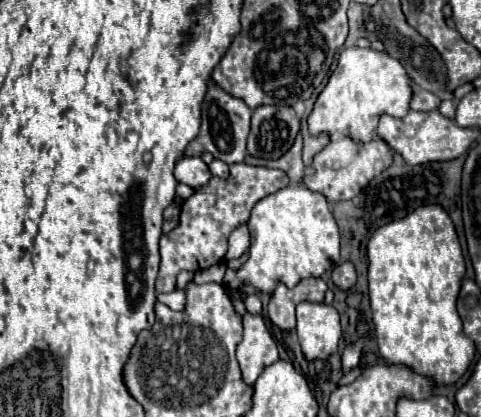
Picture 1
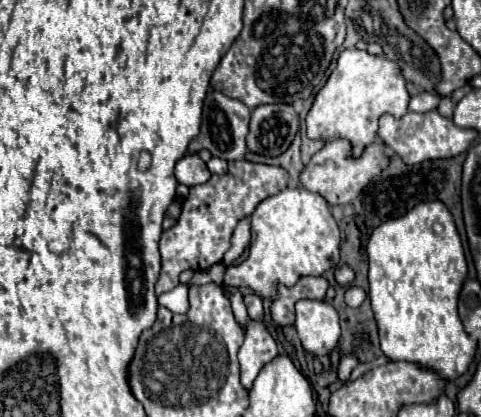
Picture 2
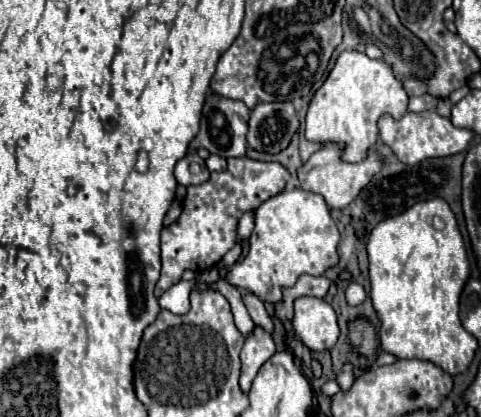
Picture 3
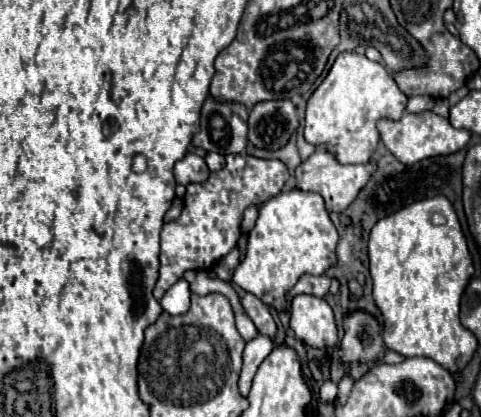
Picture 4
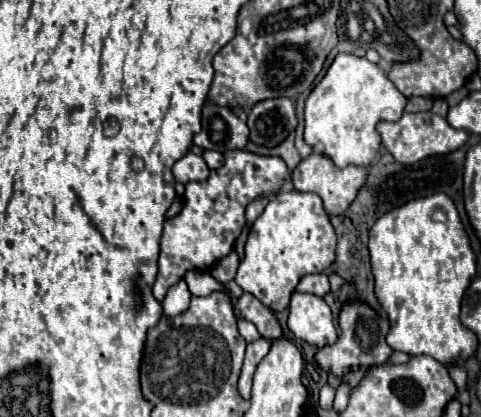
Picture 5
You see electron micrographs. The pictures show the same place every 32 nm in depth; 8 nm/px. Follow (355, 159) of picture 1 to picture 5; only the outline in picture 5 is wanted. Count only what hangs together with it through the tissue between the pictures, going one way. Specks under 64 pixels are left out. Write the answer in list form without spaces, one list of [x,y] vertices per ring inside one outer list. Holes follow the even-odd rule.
[[[312,152],[308,158],[304,158],[292,172],[294,188],[298,192],[314,192],[314,194],[318,194],[322,198],[322,202],[324,202],[324,210],[330,216],[338,216],[350,206],[350,202],[356,198],[360,186],[364,184],[364,180],[366,180],[366,168],[362,168],[362,166],[336,168],[330,158],[326,158],[324,154],[318,154],[318,152]]]

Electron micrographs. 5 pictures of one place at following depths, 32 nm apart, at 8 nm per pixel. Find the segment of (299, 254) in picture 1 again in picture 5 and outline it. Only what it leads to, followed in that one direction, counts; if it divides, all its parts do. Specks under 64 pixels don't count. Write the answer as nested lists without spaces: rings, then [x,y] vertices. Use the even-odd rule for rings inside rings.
[[[296,190],[278,192],[256,218],[234,280],[244,292],[254,294],[270,310],[284,312],[300,278],[326,270],[334,262],[334,250],[336,234],[322,208],[320,196]]]

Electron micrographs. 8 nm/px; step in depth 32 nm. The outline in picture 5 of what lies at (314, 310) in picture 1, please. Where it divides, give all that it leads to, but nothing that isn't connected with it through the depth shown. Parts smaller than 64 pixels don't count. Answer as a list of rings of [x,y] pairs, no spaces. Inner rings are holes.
[[[292,292],[288,314],[288,328],[292,334],[308,344],[326,346],[336,342],[336,326],[328,304],[314,294]]]

